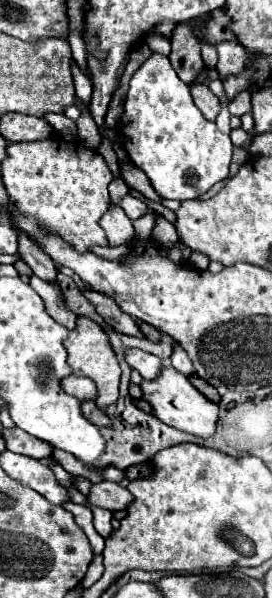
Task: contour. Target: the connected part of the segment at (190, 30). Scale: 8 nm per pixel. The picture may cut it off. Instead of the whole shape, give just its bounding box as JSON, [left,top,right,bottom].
[171,24,203,84]

